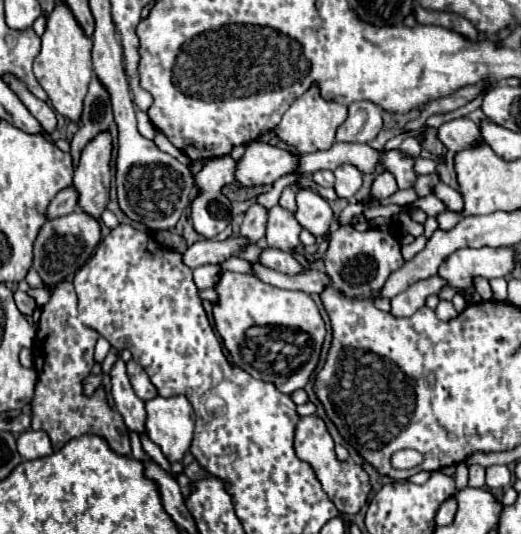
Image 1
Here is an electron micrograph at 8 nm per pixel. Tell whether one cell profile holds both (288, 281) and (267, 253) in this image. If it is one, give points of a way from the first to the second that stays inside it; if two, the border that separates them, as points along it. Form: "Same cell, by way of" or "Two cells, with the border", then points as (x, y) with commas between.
Two cells, with the border (257, 261), (262, 266), (282, 274), (299, 274), (307, 269)

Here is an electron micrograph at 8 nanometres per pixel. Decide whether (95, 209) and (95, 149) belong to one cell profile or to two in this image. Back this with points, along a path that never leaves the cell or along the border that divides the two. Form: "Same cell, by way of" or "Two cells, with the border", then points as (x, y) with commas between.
Same cell, by way of (87, 202)

